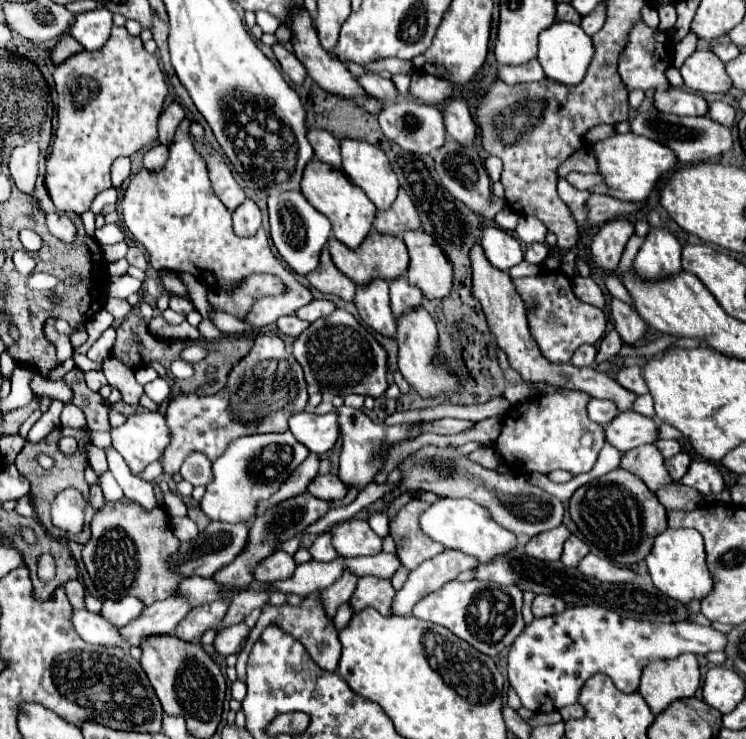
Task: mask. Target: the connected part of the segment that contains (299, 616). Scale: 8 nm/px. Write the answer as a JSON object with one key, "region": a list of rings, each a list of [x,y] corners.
{"region":[[[312,594],[312,596],[306,598],[298,608],[296,608],[296,606],[290,606],[290,604],[280,606],[280,608],[270,606],[270,604],[264,606],[264,612],[262,612],[260,620],[256,622],[256,626],[252,628],[252,632],[250,632],[250,636],[248,636],[248,640],[246,640],[246,646],[244,646],[242,652],[238,654],[238,664],[236,664],[238,680],[242,680],[242,682],[246,680],[246,660],[248,660],[248,654],[250,654],[254,642],[260,638],[260,634],[262,634],[268,626],[278,626],[280,630],[284,630],[286,634],[290,634],[290,636],[294,636],[298,642],[302,642],[302,644],[306,646],[306,650],[310,652],[310,656],[314,658],[314,662],[316,662],[318,666],[322,666],[324,670],[336,670],[336,668],[338,668],[338,660],[340,660],[340,640],[338,640],[338,634],[336,634],[336,630],[334,630],[332,620],[326,618],[326,614],[324,614],[324,610],[322,610],[322,606],[320,606],[320,602],[318,602],[318,594]]]}

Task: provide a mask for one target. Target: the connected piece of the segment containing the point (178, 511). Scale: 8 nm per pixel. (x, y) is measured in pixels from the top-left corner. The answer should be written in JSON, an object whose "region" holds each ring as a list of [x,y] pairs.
{"region":[[[168,484],[163,489],[166,493],[166,500],[164,500],[165,507],[170,515],[173,517],[183,517],[187,515],[187,507],[182,501],[181,497],[170,491]]]}

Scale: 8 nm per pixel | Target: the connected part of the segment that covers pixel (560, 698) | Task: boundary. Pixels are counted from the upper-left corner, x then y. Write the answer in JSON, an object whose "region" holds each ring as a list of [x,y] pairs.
{"region":[[[574,606],[550,618],[534,618],[532,624],[522,630],[508,654],[508,680],[518,692],[524,708],[534,712],[552,712],[574,704],[582,684],[596,672],[608,674],[620,692],[630,694],[638,690],[640,670],[646,666],[646,662],[656,658],[676,658],[686,652],[708,654],[724,650],[726,646],[726,634],[714,630],[712,626],[700,626],[696,622],[678,622],[674,626],[646,626],[646,622],[630,622],[630,618],[610,614],[608,610],[598,610],[598,606]]]}

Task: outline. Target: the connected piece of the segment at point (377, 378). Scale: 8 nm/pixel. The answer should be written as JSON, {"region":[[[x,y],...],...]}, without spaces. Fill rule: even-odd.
{"region":[[[336,310],[332,316],[320,318],[308,326],[294,340],[294,358],[304,368],[306,382],[312,388],[318,388],[326,394],[362,394],[378,398],[388,388],[388,368],[386,368],[386,350],[372,336],[372,332],[362,326],[352,314]],[[366,390],[366,392],[352,392]]]}

